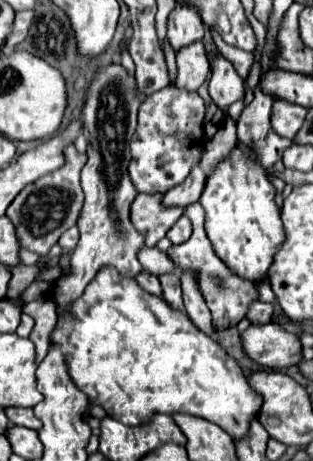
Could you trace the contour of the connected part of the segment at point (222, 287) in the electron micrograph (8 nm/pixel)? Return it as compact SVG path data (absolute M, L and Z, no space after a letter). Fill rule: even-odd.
M196 202L196 206L190 206L186 214L188 214L188 218L190 218L192 224L194 224L192 236L190 236L184 244L170 246L170 248L166 250L166 254L168 254L168 258L174 262L176 268L180 268L180 270L194 270L194 272L196 272L198 288L200 288L200 292L202 292L202 296L204 296L204 300L206 300L206 304L208 304L208 308L210 308L210 312L212 312L212 322L214 322L214 326L216 326L218 330L230 328L230 326L238 324L238 322L246 316L250 304L258 300L258 296L260 296L260 294L258 294L258 286L256 286L256 282L250 282L250 280L246 280L246 278L236 276L236 274L216 256L216 252L214 252L214 248L212 248L212 242L210 242L208 236L206 236L206 228L204 228L204 208Z

